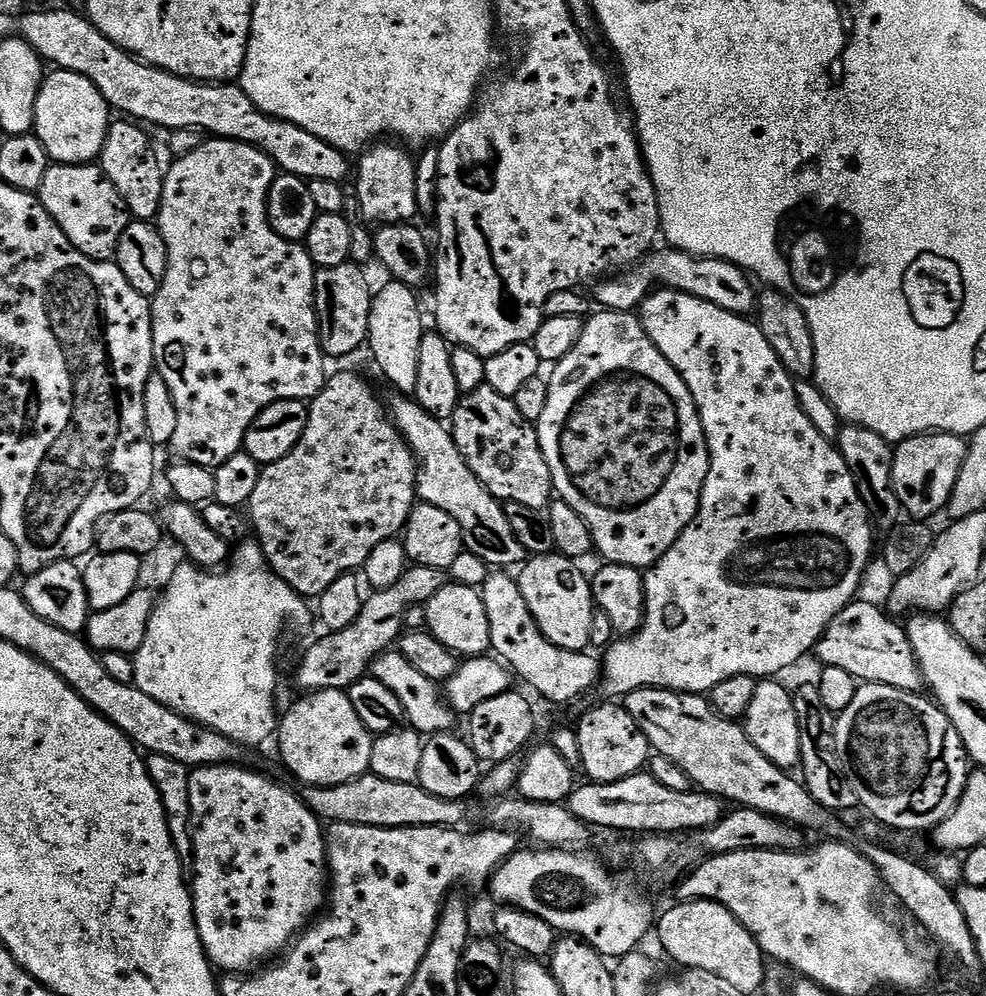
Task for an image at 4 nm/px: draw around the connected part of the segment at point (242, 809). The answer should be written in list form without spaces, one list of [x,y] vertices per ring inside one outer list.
[[[211,764],[205,768],[191,769],[190,778],[190,810],[192,811],[190,859],[192,859],[192,868],[196,871],[196,877],[191,877],[190,880],[192,909],[196,915],[196,929],[204,952],[208,955],[209,961],[224,974],[248,974],[259,969],[265,962],[275,961],[299,937],[300,933],[309,927],[313,917],[325,907],[326,885],[330,880],[326,832],[320,817],[311,812],[297,793],[295,796],[290,789],[283,788],[278,781],[271,780],[260,772],[251,772],[248,768],[240,767],[236,764]]]

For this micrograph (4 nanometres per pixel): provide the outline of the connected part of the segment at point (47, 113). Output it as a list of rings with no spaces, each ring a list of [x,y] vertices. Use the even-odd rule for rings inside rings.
[[[56,70],[45,75],[43,84],[40,85],[38,102],[36,103],[36,126],[34,134],[42,142],[48,152],[49,161],[57,164],[90,164],[99,157],[104,148],[106,134],[110,123],[110,109],[102,94],[82,74],[74,74],[63,70]]]

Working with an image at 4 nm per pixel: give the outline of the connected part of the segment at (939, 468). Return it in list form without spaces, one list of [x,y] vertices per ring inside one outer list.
[[[929,432],[923,436],[915,436],[909,440],[902,440],[895,445],[892,454],[892,488],[900,500],[901,509],[908,512],[909,517],[920,522],[928,522],[939,512],[943,513],[948,507],[948,499],[954,490],[954,482],[958,482],[958,474],[962,470],[962,462],[968,453],[965,437],[954,436],[951,432]]]

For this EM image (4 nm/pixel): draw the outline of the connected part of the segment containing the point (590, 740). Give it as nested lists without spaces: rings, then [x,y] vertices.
[[[600,702],[593,712],[581,718],[576,728],[578,746],[582,746],[583,775],[595,783],[612,783],[630,778],[649,763],[650,745],[646,734],[630,718],[627,710],[616,702]]]

